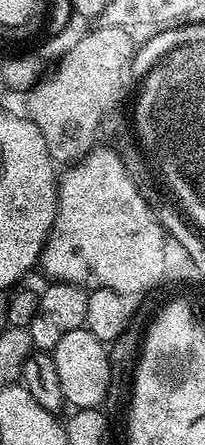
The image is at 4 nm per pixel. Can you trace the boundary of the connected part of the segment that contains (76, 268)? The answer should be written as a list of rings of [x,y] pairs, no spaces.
[[[121,174],[101,175],[101,188],[98,191],[85,189],[79,175],[66,182],[64,190],[55,187],[54,213],[48,233],[42,243],[38,266],[49,274],[53,283],[65,282],[70,286],[85,288],[86,285],[115,286],[117,290],[136,290],[137,287],[153,286],[153,279],[161,271],[160,230],[148,218],[144,204],[132,191],[131,183]]]

